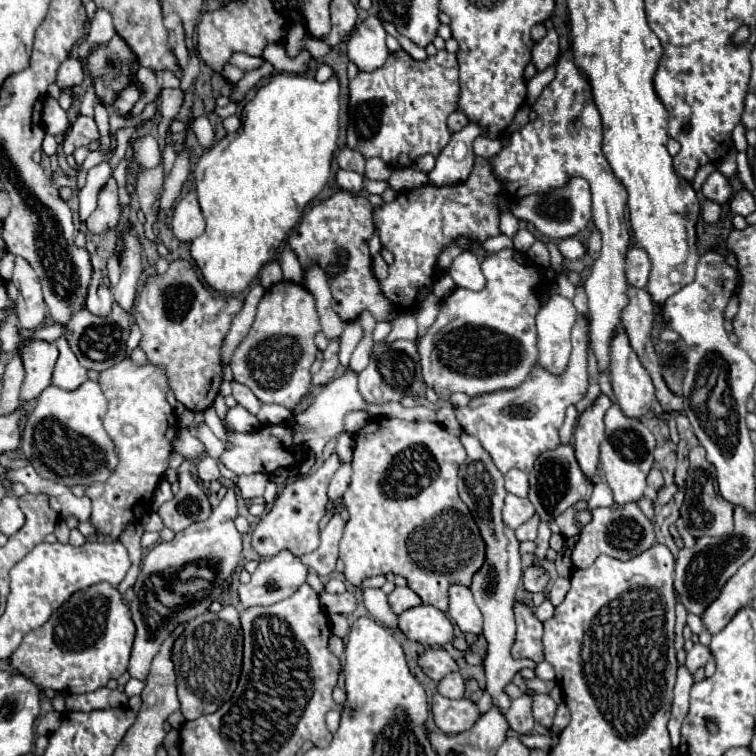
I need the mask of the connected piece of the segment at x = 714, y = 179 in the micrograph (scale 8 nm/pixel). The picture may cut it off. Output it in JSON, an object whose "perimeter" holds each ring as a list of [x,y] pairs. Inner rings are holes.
{"perimeter":[[[713,171],[703,183],[703,195],[711,201],[725,203],[731,197],[731,185],[719,171]]]}

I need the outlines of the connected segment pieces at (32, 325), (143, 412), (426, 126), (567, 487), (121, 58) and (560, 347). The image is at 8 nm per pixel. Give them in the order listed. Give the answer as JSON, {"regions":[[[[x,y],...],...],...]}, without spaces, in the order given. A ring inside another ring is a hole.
{"regions":[[[[15,257],[15,269],[11,281],[19,289],[19,299],[17,299],[19,327],[29,331],[41,327],[47,315],[47,307],[43,303],[39,277],[23,257]]],[[[123,359],[115,367],[99,373],[99,385],[109,401],[103,425],[109,437],[115,441],[119,465],[105,483],[93,483],[85,493],[93,501],[91,523],[103,535],[119,539],[127,523],[137,521],[143,513],[147,513],[153,491],[169,467],[169,455],[173,451],[173,437],[177,435],[177,427],[171,427],[169,423],[173,409],[165,401],[169,385],[163,367],[151,363],[135,365],[131,359]]],[[[391,51],[383,69],[371,73],[359,73],[349,81],[349,127],[347,127],[347,147],[363,153],[365,159],[379,157],[393,169],[411,167],[417,157],[431,153],[439,155],[441,149],[451,139],[447,131],[447,117],[455,111],[459,97],[459,65],[453,53],[437,51],[435,57],[425,61],[413,59],[407,51]]],[[[559,443],[559,447],[555,447],[551,451],[543,451],[543,455],[539,455],[539,459],[535,461],[533,471],[529,473],[529,499],[531,499],[537,515],[541,517],[539,535],[535,539],[535,543],[537,543],[535,559],[545,557],[545,553],[549,549],[549,537],[551,537],[549,523],[559,513],[563,513],[567,507],[579,503],[579,501],[589,501],[591,493],[593,493],[593,483],[583,475],[581,467],[575,459],[575,449],[571,445]]],[[[115,35],[109,43],[99,45],[89,55],[89,75],[95,83],[95,93],[105,105],[111,105],[115,95],[129,85],[131,71],[137,69],[133,51]]],[[[551,295],[551,299],[537,313],[539,365],[553,375],[561,375],[567,369],[571,353],[569,335],[575,319],[577,311],[573,303],[561,295]]]]}

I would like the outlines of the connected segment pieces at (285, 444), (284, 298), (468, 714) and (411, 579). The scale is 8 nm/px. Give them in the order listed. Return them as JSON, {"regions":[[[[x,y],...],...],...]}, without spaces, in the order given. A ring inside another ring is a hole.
{"regions":[[[[267,425],[255,433],[233,433],[227,431],[229,447],[223,451],[219,461],[231,469],[235,475],[249,475],[249,473],[267,473],[271,475],[277,467],[293,467],[305,459],[305,451],[293,443],[289,425]]],[[[279,281],[271,285],[255,315],[255,323],[231,357],[235,381],[247,385],[261,403],[277,403],[295,409],[311,387],[311,365],[317,355],[315,333],[321,329],[315,297],[299,283]]],[[[439,693],[433,695],[431,711],[437,727],[447,735],[469,731],[475,725],[475,719],[479,719],[481,715],[477,703],[473,703],[471,699],[447,699]]],[[[375,419],[355,433],[353,447],[353,475],[349,489],[343,495],[349,521],[343,527],[341,553],[345,563],[345,579],[361,589],[361,583],[375,575],[403,575],[409,587],[421,597],[423,603],[447,611],[447,589],[453,583],[469,585],[473,573],[483,565],[485,545],[479,529],[471,519],[467,505],[459,499],[457,477],[459,465],[465,461],[465,447],[459,437],[445,431],[439,423],[431,421],[403,421],[403,419]],[[437,521],[437,527],[423,527]]]]}

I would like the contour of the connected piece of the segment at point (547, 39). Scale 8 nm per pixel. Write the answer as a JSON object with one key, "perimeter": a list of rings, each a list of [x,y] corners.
{"perimeter":[[[549,29],[547,35],[539,43],[535,43],[531,61],[535,63],[537,71],[543,71],[549,65],[557,63],[557,59],[559,59],[559,37],[557,37],[555,29]]]}

